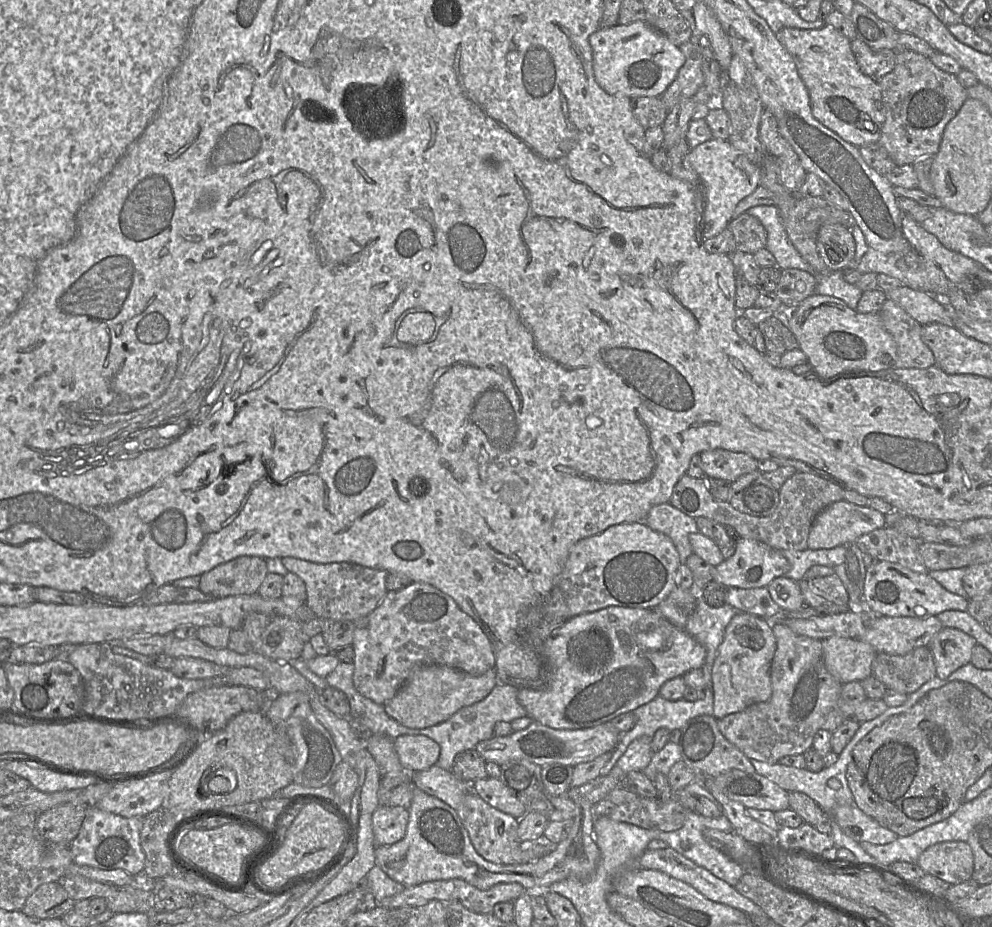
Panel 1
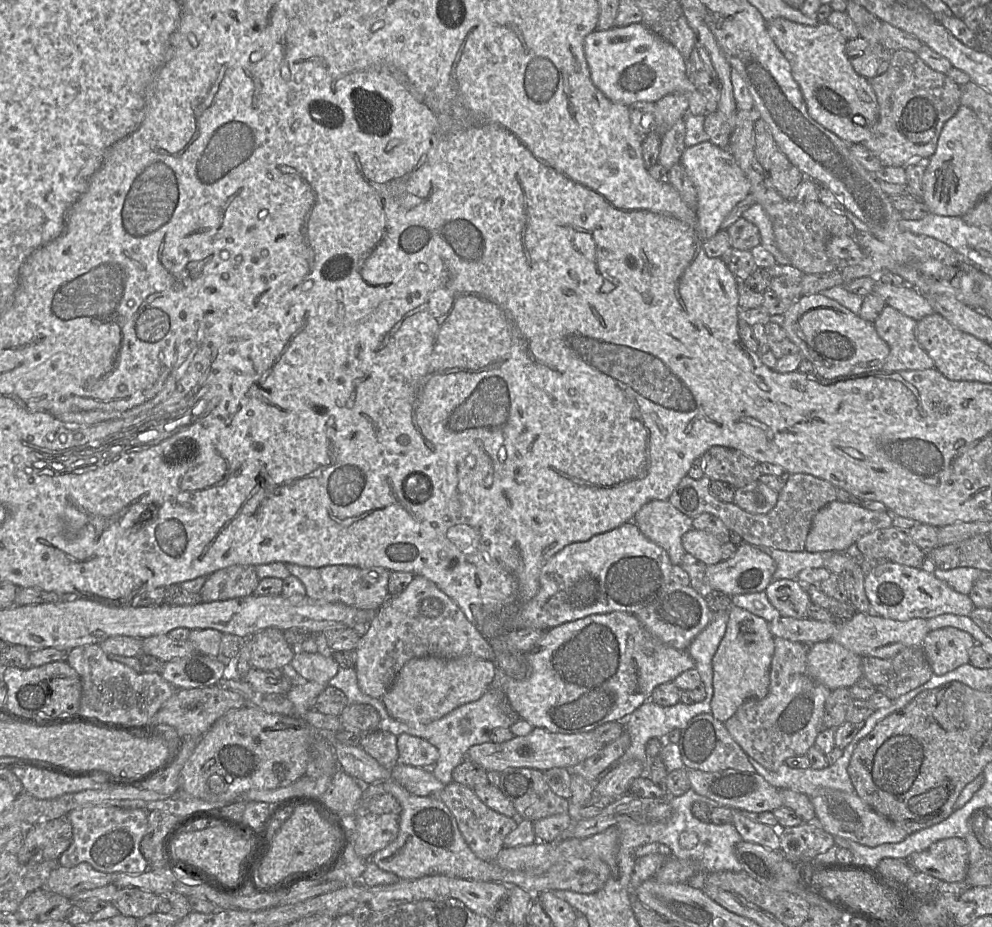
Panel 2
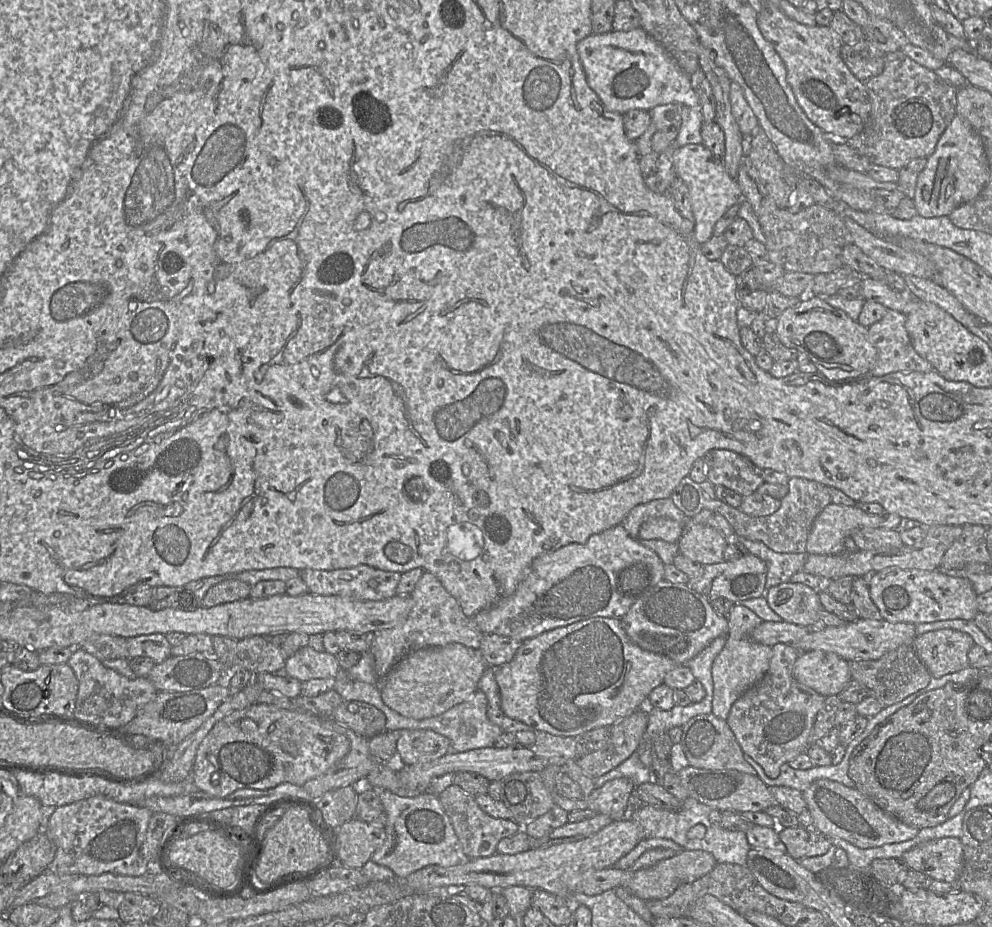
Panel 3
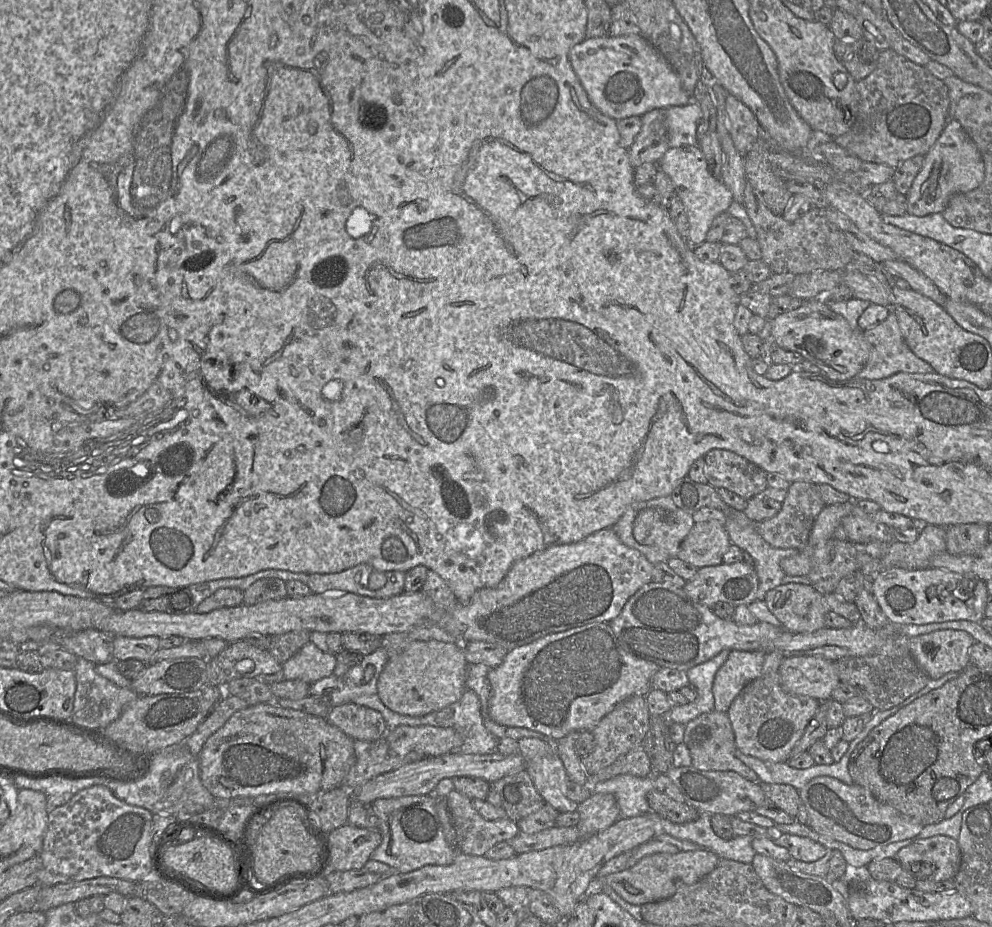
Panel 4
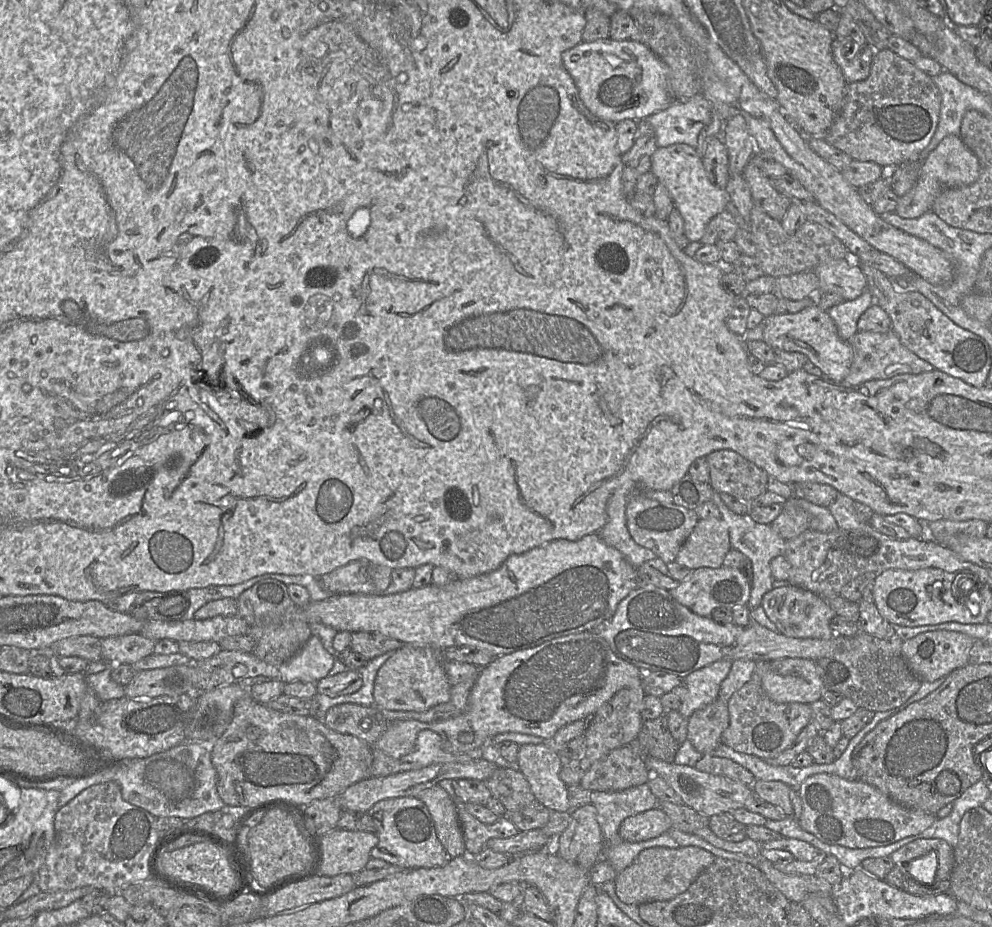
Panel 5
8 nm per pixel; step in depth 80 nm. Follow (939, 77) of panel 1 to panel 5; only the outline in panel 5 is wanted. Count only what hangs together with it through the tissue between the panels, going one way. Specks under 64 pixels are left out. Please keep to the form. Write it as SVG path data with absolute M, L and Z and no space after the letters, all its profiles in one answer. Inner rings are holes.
M888 48L876 50L870 75L865 80L847 83L840 109L824 134L824 139L852 159L875 162L885 169L892 169L919 158L929 145L938 126L941 104L940 90L931 76Z

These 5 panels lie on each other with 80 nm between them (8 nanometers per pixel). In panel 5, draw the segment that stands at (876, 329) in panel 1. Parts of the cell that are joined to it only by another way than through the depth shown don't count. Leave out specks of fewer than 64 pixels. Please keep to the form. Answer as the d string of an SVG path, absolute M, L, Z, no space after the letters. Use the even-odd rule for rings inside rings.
M816 302L796 313L773 314L766 317L765 322L763 340L773 349L805 354L835 383L841 383L848 375L853 360L852 347L839 337L834 321Z

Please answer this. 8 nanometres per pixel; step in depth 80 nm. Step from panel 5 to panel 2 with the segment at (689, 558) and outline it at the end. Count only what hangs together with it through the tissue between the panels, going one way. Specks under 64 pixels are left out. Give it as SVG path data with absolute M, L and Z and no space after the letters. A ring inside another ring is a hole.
M695 528L682 536L685 552L706 565L714 565L722 561L722 545L713 534Z

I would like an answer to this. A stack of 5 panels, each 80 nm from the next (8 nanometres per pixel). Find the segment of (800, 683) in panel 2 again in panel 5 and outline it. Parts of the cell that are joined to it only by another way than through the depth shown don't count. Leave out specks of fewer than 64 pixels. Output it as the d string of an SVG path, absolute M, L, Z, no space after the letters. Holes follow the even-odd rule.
M757 661L751 679L729 699L729 725L721 737L721 742L735 751L752 754L764 760L787 749L812 720L810 704L777 703L767 697L762 688L762 676L768 662L770 661Z

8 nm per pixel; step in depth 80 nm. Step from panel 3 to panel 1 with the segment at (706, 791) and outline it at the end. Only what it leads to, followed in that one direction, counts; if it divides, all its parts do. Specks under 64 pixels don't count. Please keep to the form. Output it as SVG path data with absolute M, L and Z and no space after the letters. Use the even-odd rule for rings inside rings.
M731 769L712 778L715 785L731 800L742 803L746 808L777 812L789 809L789 792L779 787L766 777L755 773L746 773Z

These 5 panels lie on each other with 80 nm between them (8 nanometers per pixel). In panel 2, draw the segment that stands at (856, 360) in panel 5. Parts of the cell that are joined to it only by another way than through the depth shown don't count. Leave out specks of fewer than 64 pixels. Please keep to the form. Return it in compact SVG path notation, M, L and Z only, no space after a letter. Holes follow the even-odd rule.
M886 305L873 325L890 348L880 371L924 370L935 366L916 339L916 321L912 318Z

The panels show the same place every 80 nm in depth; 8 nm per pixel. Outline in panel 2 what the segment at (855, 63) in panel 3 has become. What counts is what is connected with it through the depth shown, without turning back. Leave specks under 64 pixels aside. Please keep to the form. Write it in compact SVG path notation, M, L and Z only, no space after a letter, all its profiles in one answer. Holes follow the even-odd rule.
M858 37L847 41L845 52L854 70L871 80L887 71L894 51Z

